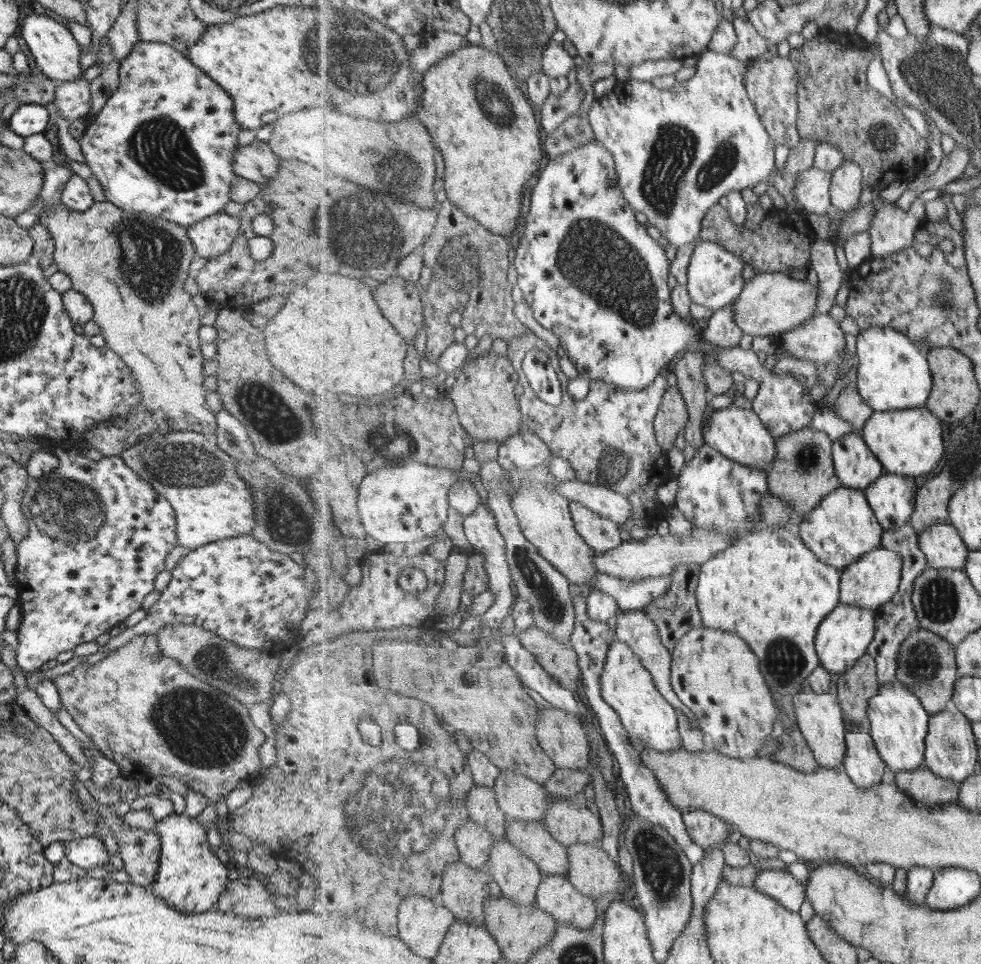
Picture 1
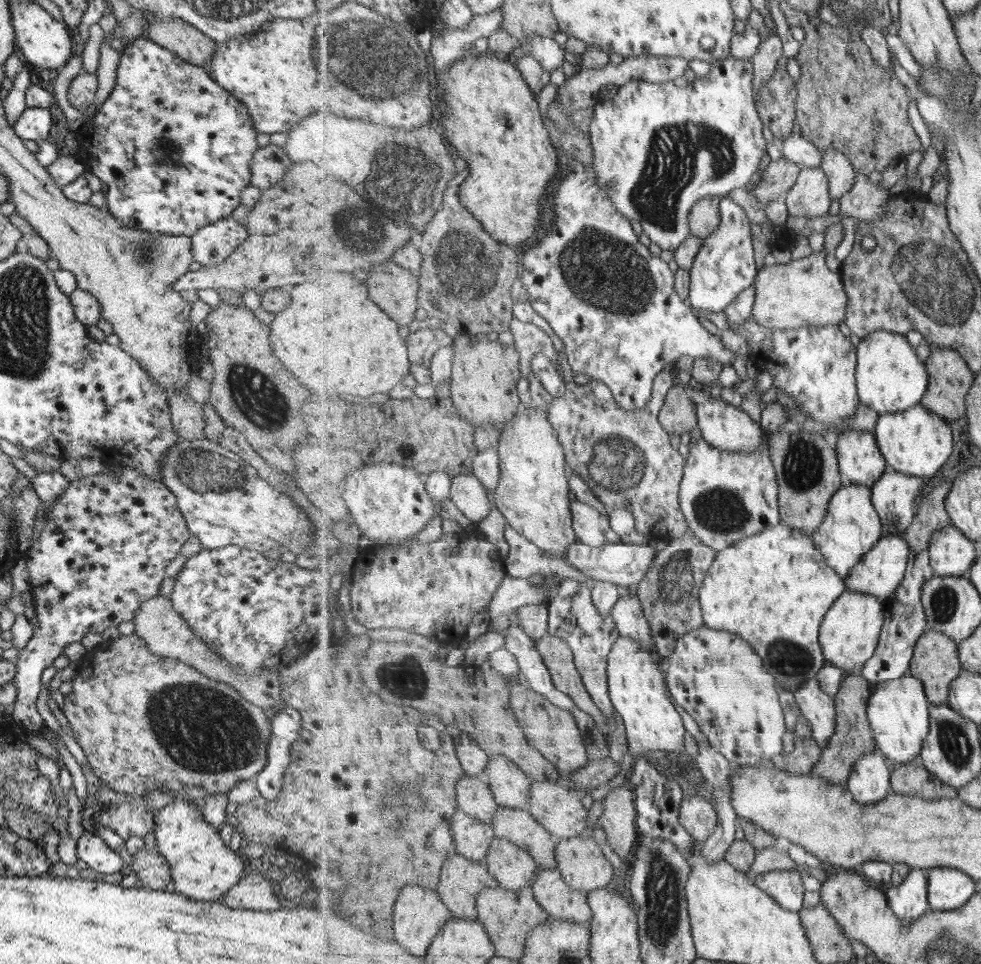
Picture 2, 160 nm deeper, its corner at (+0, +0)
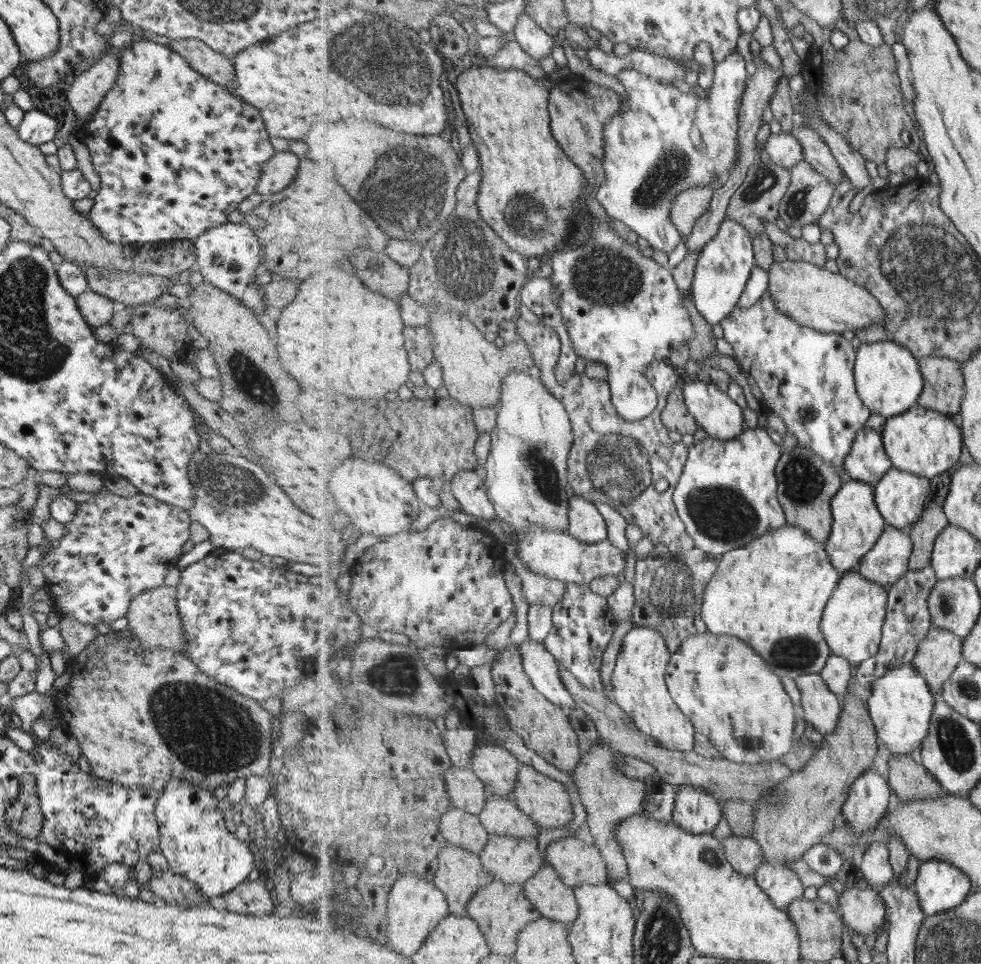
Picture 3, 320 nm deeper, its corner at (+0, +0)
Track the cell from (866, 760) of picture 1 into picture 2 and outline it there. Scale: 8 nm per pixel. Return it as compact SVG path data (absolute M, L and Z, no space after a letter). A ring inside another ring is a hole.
M878 748L858 759L847 785L854 800L861 805L877 805L888 796L892 787L892 771Z

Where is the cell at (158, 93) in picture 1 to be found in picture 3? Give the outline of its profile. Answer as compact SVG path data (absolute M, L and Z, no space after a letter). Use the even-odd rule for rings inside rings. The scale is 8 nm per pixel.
M143 38L139 41L133 41L130 45L125 46L119 52L119 68L117 73L117 78L115 79L115 84L111 87L111 90L108 90L103 96L102 100L99 102L97 109L92 113L91 121L87 123L87 129L85 132L89 134L88 140L86 139L85 144L87 144L88 152L91 160L93 170L99 176L100 185L99 189L96 191L97 194L92 199L91 208L85 213L89 222L92 222L92 225L102 234L103 238L106 238L109 242L118 242L118 244L123 244L125 246L145 246L146 244L151 244L152 242L162 242L162 241L175 241L179 239L190 239L193 240L196 236L199 236L203 231L209 230L210 228L215 228L220 224L223 224L227 221L227 214L232 210L237 208L237 205L249 194L253 193L260 175L260 170L262 164L274 153L274 148L270 143L270 136L267 134L267 131L264 129L263 121L259 111L253 106L246 104L243 100L239 99L235 94L228 91L226 88L207 80L203 75L195 72L188 64L185 62L185 59L177 54L175 51L172 51L169 47L155 43Z

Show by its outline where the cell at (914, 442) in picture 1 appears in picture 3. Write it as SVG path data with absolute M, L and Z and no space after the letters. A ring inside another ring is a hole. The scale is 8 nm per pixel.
M919 404L906 413L888 419L881 432L887 454L899 470L925 478L935 478L955 466L963 450L963 433L950 415Z

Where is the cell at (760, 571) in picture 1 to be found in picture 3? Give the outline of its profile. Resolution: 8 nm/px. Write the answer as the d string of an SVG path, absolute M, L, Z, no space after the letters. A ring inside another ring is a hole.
M787 524L770 530L749 545L730 550L720 559L718 570L704 593L702 617L709 631L747 641L771 662L781 678L788 676L795 680L801 675L821 673L833 653L822 631L822 616L841 579L825 544L807 534L806 528Z

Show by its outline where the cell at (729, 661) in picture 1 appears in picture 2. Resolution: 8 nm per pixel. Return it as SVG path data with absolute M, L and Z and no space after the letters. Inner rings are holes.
M707 626L684 634L668 659L667 685L676 704L699 723L710 743L736 766L761 765L783 753L783 736L787 732L785 712L779 700L775 675L767 670L761 655L738 634Z

